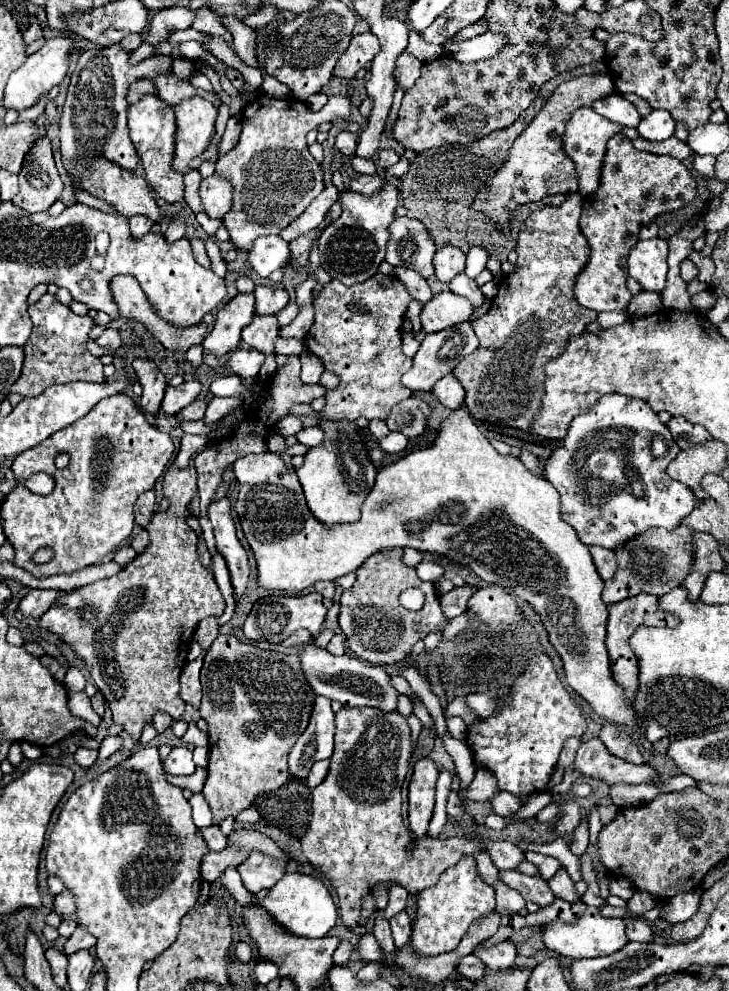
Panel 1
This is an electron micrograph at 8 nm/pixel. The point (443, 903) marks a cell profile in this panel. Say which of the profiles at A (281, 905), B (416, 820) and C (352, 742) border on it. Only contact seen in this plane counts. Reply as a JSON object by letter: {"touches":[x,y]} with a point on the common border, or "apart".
{"A":"apart","B":"apart","C":{"touches":[442,873]}}

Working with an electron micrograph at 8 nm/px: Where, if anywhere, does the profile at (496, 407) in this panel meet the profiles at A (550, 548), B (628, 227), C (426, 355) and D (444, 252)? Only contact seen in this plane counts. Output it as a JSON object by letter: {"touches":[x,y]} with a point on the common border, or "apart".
{"A":{"touches":[468,411]},"B":{"touches":[585,264]},"C":{"touches":[475,350]},"D":"apart"}

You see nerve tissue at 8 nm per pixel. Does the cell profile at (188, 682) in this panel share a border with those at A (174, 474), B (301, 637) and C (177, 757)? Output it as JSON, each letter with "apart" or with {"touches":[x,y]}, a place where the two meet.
{"A":{"touches":[179,685]},"B":"apart","C":"apart"}

